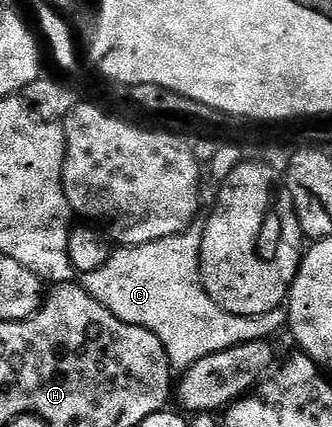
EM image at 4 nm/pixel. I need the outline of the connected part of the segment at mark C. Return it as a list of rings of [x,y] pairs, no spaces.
[[[194,225],[175,237],[163,237],[138,247],[117,247],[110,254],[109,260],[99,265],[99,269],[84,272],[79,279],[85,292],[95,297],[99,305],[111,309],[119,321],[127,321],[127,325],[139,325],[155,333],[155,337],[163,341],[169,365],[174,369],[190,367],[203,357],[211,357],[211,353],[223,353],[223,349],[231,349],[235,345],[269,339],[289,322],[289,313],[284,306],[275,308],[271,313],[243,317],[227,313],[209,296],[201,280],[201,232],[202,228]]]

